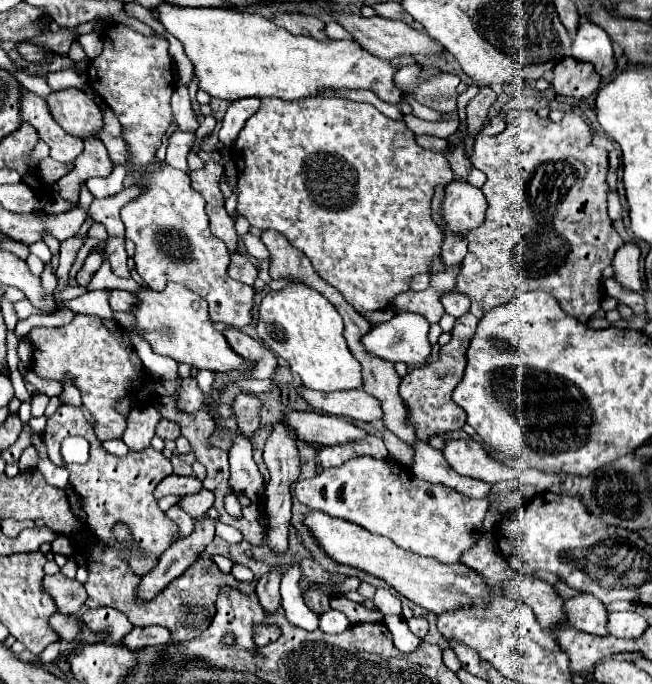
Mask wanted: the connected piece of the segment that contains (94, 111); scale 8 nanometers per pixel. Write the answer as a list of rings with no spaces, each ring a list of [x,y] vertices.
[[[77,88],[51,92],[47,98],[47,106],[55,122],[77,138],[97,136],[101,122],[101,110],[95,102]]]

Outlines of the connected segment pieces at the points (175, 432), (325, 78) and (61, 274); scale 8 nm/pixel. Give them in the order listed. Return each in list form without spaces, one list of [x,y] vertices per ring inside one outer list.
[[[161,420],[157,426],[157,436],[163,440],[177,440],[179,438],[179,426],[169,422],[169,420]]]
[[[165,2],[155,10],[165,32],[183,44],[187,58],[193,62],[199,90],[205,90],[213,98],[229,102],[265,96],[297,100],[315,96],[319,88],[365,88],[391,104],[399,104],[403,98],[403,92],[393,82],[395,68],[353,40],[319,42],[307,36],[293,36],[253,12],[185,8]]]
[[[73,236],[61,243],[60,259],[55,274],[58,281],[56,289],[61,290],[68,285],[68,273],[71,270],[72,265],[76,260],[78,251],[83,246],[86,238],[87,236],[85,236],[84,238]]]

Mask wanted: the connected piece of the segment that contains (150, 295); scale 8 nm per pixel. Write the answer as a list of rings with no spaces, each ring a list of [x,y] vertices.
[[[169,282],[163,292],[155,292],[151,288],[141,288],[137,294],[139,306],[135,310],[137,316],[137,332],[151,344],[155,354],[169,356],[177,362],[185,362],[199,370],[213,370],[213,372],[241,372],[249,374],[253,370],[253,362],[235,354],[235,350],[227,344],[227,338],[219,330],[215,322],[209,318],[207,302],[187,290],[181,284]]]

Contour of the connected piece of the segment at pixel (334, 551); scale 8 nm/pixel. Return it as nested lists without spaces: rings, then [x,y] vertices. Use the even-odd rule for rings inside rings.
[[[309,512],[303,518],[303,524],[319,544],[319,548],[337,564],[351,566],[357,570],[363,570],[375,578],[385,580],[391,588],[395,588],[401,596],[407,600],[427,608],[433,614],[441,614],[443,610],[453,610],[457,606],[483,606],[487,602],[487,596],[493,592],[491,586],[483,582],[483,578],[467,568],[465,564],[455,566],[443,566],[441,562],[435,562],[435,558],[423,558],[417,554],[411,554],[399,546],[395,546],[385,536],[375,536],[363,530],[361,526],[355,526],[351,522],[345,522],[341,518],[331,518],[323,512]]]

